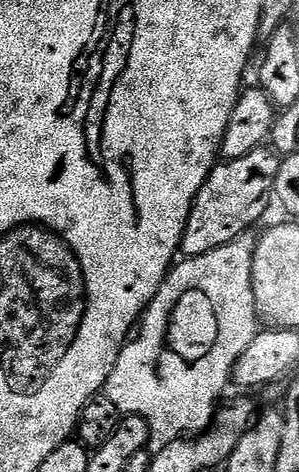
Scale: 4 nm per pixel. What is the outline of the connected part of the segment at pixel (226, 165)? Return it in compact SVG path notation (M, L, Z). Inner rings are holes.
M262 147L243 155L243 159L222 160L207 175L195 203L187 227L183 231L180 252L185 257L207 255L215 247L223 247L250 232L253 224L275 201L273 188L279 175L282 154L272 147Z

